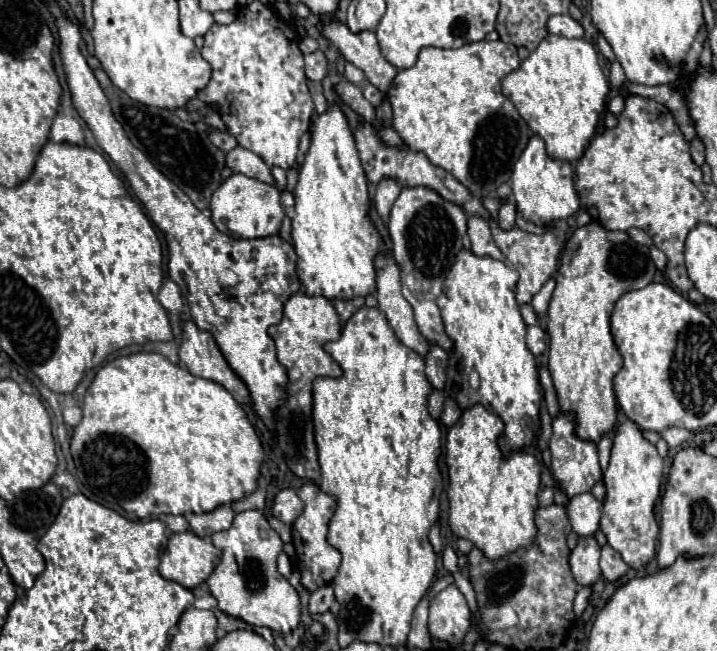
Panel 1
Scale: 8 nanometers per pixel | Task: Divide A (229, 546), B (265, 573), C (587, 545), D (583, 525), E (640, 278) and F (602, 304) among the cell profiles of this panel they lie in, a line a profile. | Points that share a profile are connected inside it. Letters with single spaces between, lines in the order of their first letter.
A B
C
D
E F

